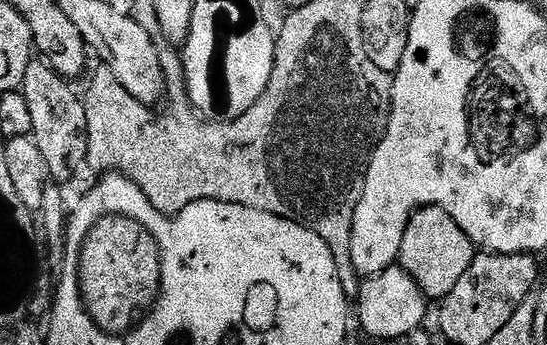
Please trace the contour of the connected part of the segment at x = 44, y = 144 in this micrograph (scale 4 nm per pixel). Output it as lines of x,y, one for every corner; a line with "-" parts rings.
33,60
25,72
25,80
21,92
29,104
29,112
33,112
34,137
37,148
41,148
41,156
45,156
47,173
56,183
66,184
75,174
75,169
87,161
87,121
82,97
77,93
70,81
58,74
46,61

